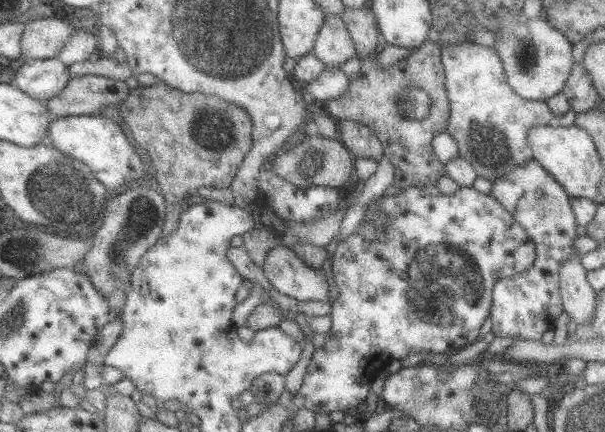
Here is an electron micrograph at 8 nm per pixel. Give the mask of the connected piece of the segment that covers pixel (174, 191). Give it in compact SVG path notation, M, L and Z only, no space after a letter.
M164 80L149 87L141 85L135 88L129 100L121 103L121 116L130 127L134 139L146 149L151 159L151 167L162 187L162 194L168 201L168 220L165 224L163 237L180 228L182 217L187 208L187 199L199 196L201 187L230 189L239 175L247 156L254 148L254 131L256 128L251 113L223 97L215 97L201 93L186 93L169 85Z

